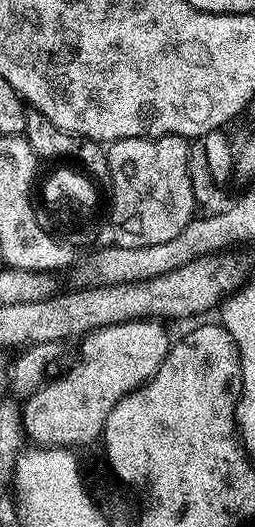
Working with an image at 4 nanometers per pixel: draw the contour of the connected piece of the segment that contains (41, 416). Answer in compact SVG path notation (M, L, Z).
M161 320L125 321L119 325L109 325L81 338L82 358L78 366L64 374L59 381L47 380L41 389L29 394L22 405L24 433L31 442L42 447L75 447L88 441L97 442L102 435L108 415L120 399L124 399L133 389L139 389L156 375L160 363L170 350L172 337L166 334Z

